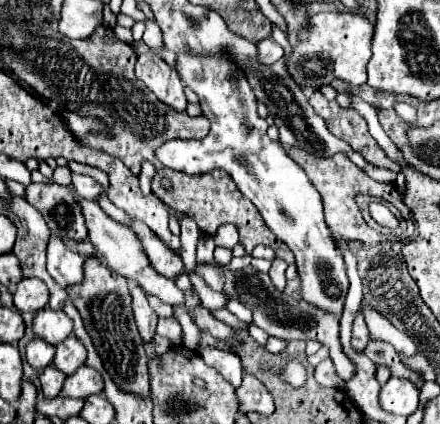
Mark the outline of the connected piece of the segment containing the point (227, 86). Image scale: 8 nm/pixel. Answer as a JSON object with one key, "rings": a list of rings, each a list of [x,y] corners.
{"rings":[[[227,52],[177,54],[175,70],[183,84],[199,96],[203,114],[211,120],[211,132],[199,142],[163,142],[155,152],[157,160],[167,168],[185,174],[203,174],[215,168],[229,172],[241,194],[255,204],[273,234],[295,254],[303,300],[341,316],[349,282],[343,254],[323,218],[321,196],[303,168],[291,162],[283,146],[267,136],[269,124],[257,114],[257,98],[243,70],[235,66],[235,60]]]}

